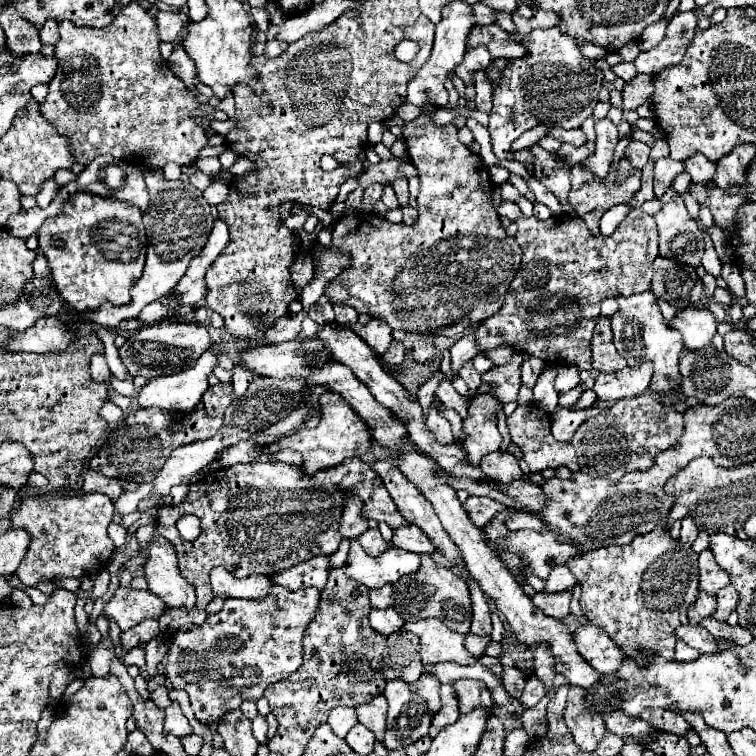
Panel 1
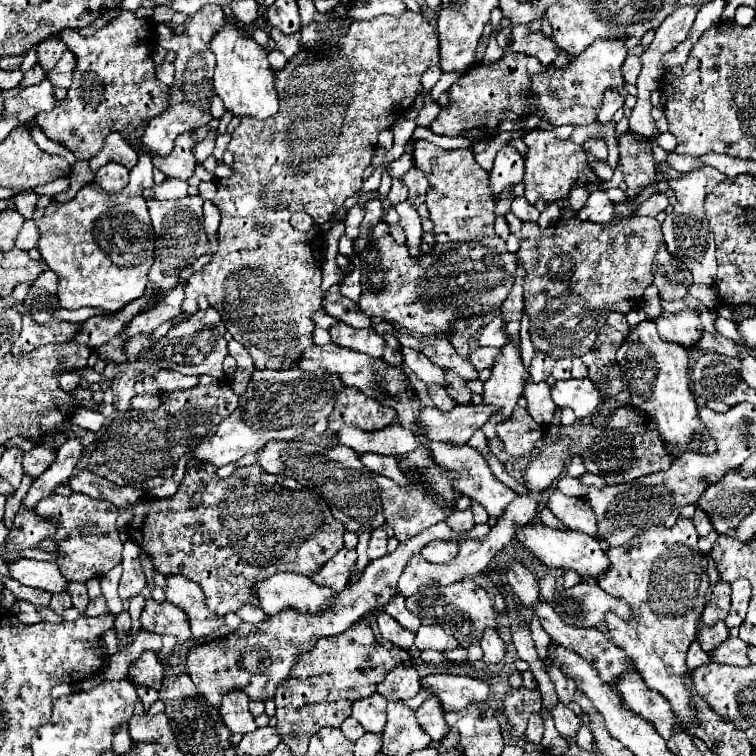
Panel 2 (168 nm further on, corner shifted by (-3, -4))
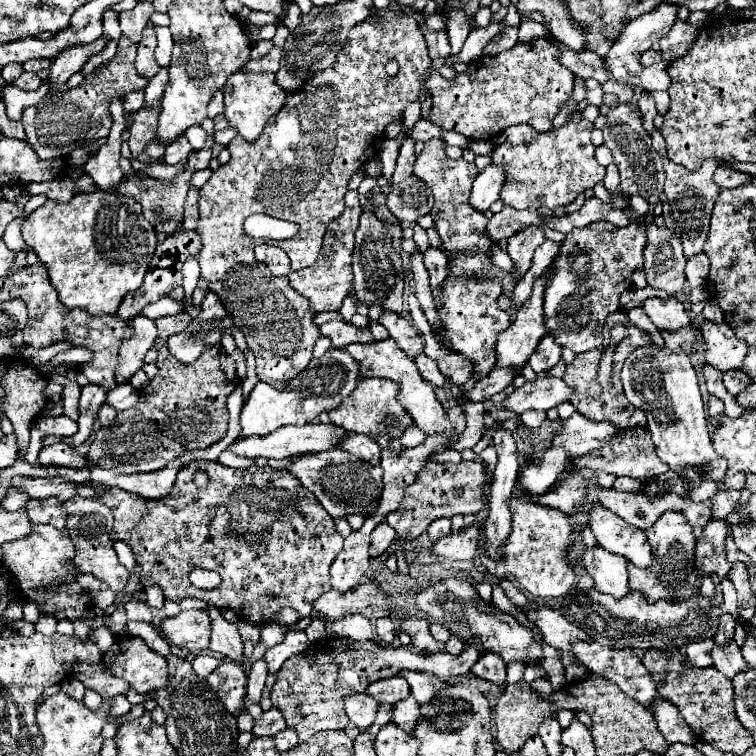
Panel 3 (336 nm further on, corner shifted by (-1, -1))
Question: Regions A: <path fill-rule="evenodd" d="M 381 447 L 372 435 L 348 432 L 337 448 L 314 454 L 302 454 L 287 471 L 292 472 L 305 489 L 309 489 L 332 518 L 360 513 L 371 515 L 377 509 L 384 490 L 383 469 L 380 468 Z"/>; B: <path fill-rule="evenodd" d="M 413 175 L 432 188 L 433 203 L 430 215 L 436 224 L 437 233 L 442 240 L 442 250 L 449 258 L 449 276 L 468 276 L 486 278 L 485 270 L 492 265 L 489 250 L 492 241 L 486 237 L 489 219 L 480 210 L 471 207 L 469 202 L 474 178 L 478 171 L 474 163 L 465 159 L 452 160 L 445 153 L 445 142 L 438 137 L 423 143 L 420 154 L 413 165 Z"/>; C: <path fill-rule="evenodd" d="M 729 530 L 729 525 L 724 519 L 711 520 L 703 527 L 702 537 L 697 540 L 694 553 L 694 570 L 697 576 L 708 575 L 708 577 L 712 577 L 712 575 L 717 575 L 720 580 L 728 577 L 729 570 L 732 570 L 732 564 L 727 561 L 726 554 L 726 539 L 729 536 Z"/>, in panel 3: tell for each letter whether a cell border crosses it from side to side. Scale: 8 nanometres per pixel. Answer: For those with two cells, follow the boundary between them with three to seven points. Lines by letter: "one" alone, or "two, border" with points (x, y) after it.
A: two, border (337, 448), (358, 456), (370, 464), (379, 464)
B: one
C: one

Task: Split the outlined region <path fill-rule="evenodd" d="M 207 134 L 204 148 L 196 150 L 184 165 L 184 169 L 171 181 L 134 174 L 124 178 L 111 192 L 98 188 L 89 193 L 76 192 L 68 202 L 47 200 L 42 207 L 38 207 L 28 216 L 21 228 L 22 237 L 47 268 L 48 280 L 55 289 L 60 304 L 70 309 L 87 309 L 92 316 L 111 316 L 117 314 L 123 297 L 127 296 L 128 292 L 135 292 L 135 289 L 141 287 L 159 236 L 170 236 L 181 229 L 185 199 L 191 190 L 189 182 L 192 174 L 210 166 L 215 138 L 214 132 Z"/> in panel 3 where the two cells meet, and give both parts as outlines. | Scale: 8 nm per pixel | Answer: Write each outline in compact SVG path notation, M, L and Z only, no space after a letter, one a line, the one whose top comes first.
M214 132L207 133L206 144L203 149L196 152L188 159L184 169L180 171L171 181L154 179L152 177L134 174L124 178L120 185L117 185L113 192L119 195L132 197L134 201L140 203L144 218L151 223L157 235L165 237L180 231L182 222L184 221L185 199L189 195L191 187L189 185L190 178L195 171L207 169L210 166L210 160L213 159L213 146L215 144Z
M100 188L89 193L76 192L68 202L47 200L28 216L21 229L26 245L47 268L48 280L60 304L70 309L87 309L92 316L117 314L123 297L128 292L135 292L143 284L159 241L159 235L144 218L140 203L132 197Z

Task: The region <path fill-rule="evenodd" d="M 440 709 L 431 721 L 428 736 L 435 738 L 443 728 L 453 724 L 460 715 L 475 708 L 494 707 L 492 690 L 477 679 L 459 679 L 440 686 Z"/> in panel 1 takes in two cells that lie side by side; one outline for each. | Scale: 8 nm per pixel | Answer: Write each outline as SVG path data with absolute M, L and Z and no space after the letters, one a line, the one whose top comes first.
M459 679L452 683L458 701L460 715L475 711L475 708L494 707L492 690L477 679Z
M452 683L440 686L440 709L431 721L428 736L435 738L443 728L453 724L460 718L459 705L456 701L455 691L452 689Z

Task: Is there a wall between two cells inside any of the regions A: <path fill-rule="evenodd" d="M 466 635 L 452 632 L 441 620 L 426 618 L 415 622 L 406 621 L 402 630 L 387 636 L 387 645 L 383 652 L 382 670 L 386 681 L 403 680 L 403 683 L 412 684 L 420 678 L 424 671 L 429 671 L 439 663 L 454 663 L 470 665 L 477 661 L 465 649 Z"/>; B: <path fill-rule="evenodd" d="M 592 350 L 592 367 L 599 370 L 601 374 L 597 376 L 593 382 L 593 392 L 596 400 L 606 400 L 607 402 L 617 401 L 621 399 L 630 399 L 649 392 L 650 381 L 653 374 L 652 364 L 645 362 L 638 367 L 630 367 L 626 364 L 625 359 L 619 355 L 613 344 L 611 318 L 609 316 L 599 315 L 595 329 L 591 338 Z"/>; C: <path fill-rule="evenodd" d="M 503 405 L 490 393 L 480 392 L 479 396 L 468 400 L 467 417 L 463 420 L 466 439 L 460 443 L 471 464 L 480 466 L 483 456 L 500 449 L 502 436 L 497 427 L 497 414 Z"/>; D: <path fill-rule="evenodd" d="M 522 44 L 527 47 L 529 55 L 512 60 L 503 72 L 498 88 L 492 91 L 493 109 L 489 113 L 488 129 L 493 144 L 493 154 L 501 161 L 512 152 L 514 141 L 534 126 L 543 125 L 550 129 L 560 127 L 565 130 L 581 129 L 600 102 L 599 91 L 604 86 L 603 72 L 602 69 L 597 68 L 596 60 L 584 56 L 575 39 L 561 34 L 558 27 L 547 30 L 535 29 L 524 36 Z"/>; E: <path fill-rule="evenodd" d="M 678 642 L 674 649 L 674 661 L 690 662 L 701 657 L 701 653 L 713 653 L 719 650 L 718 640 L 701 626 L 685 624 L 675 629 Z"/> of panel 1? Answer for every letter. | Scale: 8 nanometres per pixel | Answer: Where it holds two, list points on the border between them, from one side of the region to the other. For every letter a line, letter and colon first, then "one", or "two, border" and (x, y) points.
A: two, border (402, 629), (410, 631), (417, 637), (421, 663), (425, 669)
B: two, border (628, 365), (618, 371), (601, 373)
C: one
D: one
E: two, border (678, 640), (681, 639), (701, 652)

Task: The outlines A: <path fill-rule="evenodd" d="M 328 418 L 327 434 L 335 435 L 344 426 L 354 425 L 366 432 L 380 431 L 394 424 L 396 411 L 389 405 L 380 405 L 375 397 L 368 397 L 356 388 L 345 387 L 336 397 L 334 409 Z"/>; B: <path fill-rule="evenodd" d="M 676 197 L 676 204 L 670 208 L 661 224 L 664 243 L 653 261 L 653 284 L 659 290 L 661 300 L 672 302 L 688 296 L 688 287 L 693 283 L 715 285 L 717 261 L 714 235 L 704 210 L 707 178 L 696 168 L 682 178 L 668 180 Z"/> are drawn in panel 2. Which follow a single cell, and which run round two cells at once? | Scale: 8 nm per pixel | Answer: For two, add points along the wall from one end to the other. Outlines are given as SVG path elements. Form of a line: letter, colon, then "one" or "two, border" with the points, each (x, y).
A: one
B: two, border (665, 245), (667, 250), (685, 265), (692, 276), (693, 282)

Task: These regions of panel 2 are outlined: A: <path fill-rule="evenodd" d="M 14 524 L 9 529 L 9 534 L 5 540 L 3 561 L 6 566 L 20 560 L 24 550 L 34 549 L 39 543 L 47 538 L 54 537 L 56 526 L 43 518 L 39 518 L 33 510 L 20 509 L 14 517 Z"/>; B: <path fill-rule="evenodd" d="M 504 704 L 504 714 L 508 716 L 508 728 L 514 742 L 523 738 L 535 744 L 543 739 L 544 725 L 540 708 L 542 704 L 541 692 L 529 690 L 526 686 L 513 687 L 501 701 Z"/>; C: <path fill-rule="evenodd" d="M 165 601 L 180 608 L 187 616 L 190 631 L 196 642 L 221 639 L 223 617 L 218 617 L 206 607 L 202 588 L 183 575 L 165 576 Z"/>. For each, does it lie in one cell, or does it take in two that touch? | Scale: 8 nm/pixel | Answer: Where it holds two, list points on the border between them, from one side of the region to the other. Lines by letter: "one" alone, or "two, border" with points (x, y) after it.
A: one
B: two, border (538, 711), (535, 711), (528, 718), (524, 737)
C: one

